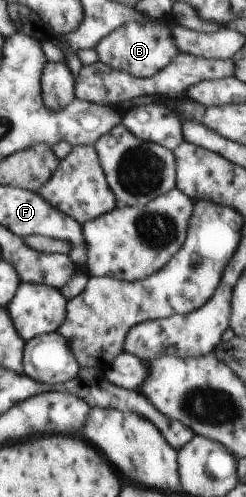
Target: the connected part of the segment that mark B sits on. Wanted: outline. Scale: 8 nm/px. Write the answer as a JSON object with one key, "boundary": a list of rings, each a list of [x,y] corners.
{"boundary":[[[164,17],[157,22],[142,20],[141,22],[128,22],[104,36],[95,46],[99,61],[115,70],[131,73],[137,78],[149,78],[158,70],[165,68],[174,56],[180,51],[171,31],[167,28],[169,23],[178,25],[173,18]]]}

